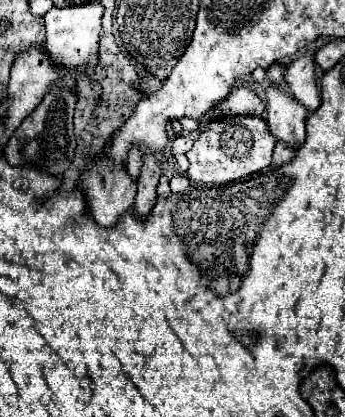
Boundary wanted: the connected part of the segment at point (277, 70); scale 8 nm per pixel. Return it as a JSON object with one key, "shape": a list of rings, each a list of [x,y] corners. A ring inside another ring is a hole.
{"shape":[[[275,64],[275,66],[271,66],[271,68],[267,70],[267,80],[269,80],[269,84],[279,86],[281,90],[285,88],[285,84],[283,84],[283,68],[285,68],[285,66]]]}

